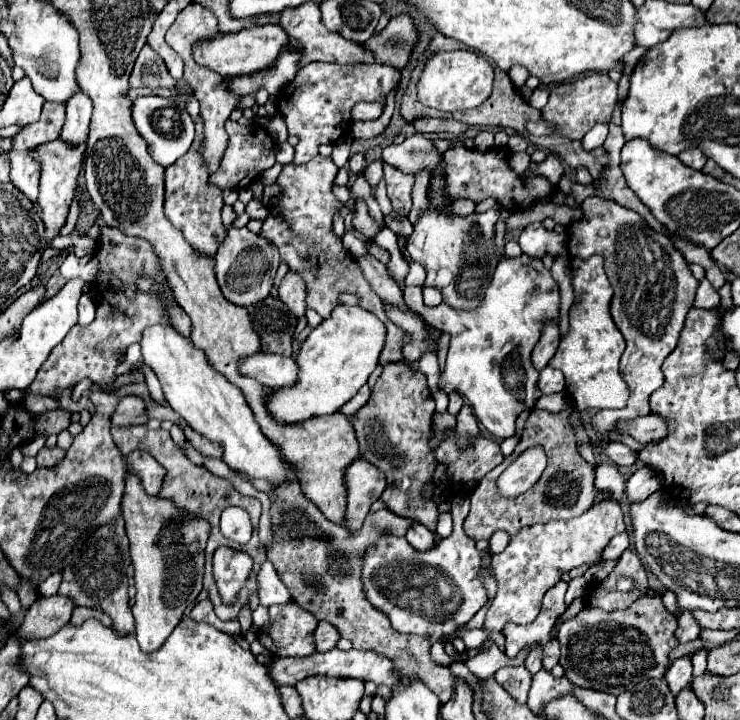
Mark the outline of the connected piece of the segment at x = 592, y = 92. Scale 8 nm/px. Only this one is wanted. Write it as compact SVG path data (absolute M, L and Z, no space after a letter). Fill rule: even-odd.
M593 73L593 75L583 75L571 83L561 83L551 89L549 103L541 109L541 123L529 123L527 129L533 135L543 135L547 133L549 125L557 125L561 133L569 139L583 139L583 135L593 129L597 123L609 125L611 115L617 107L617 83L609 79L609 75L603 73Z

